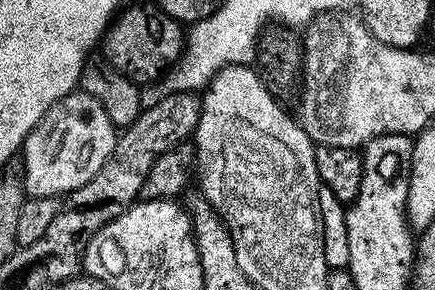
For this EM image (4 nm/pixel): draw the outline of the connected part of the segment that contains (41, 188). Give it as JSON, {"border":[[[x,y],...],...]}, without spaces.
{"border":[[[74,91],[71,103],[75,105],[75,113],[71,115],[73,127],[71,131],[67,131],[71,135],[61,135],[61,125],[53,135],[42,128],[38,130],[38,138],[50,157],[41,171],[33,171],[24,176],[23,184],[29,197],[61,197],[83,187],[83,183],[90,181],[95,171],[103,167],[117,145],[118,130],[108,118],[107,111],[100,105],[99,99],[82,91]]]}

